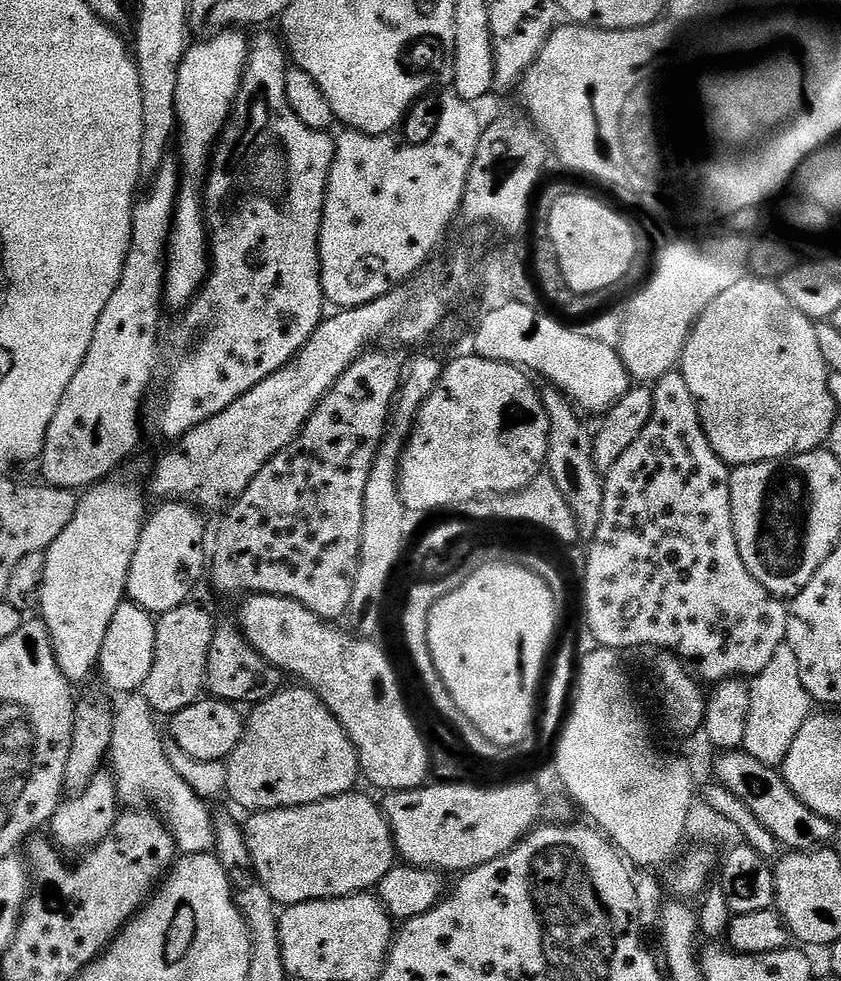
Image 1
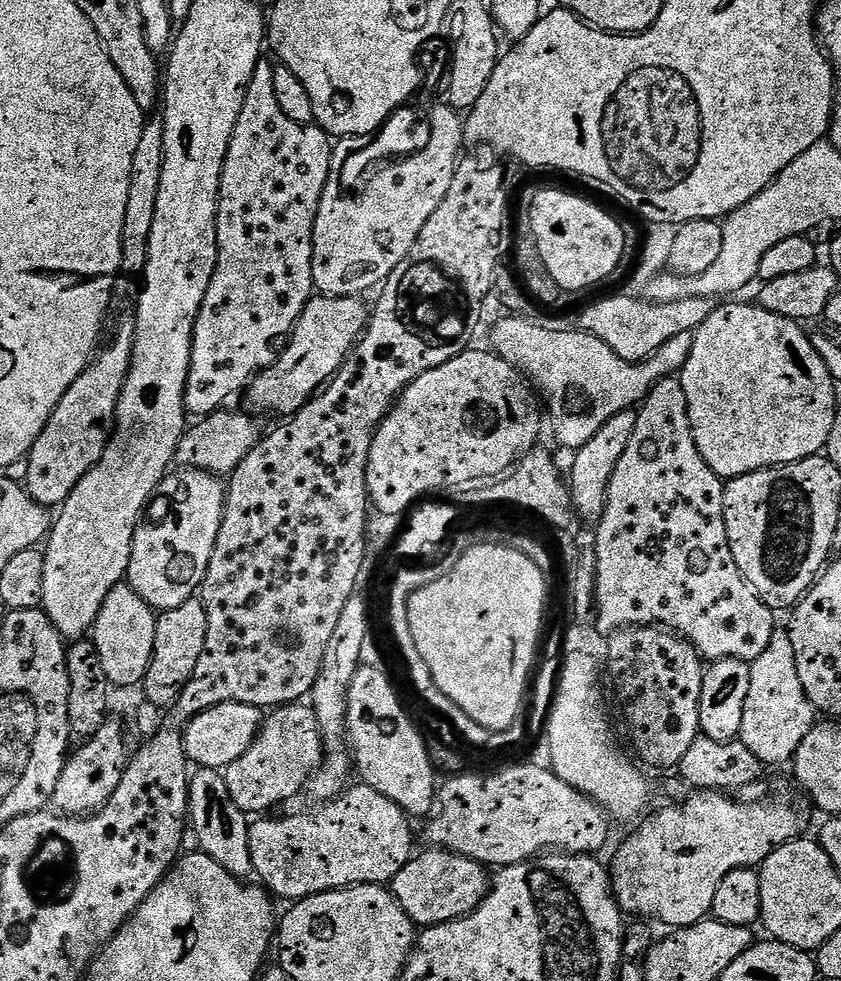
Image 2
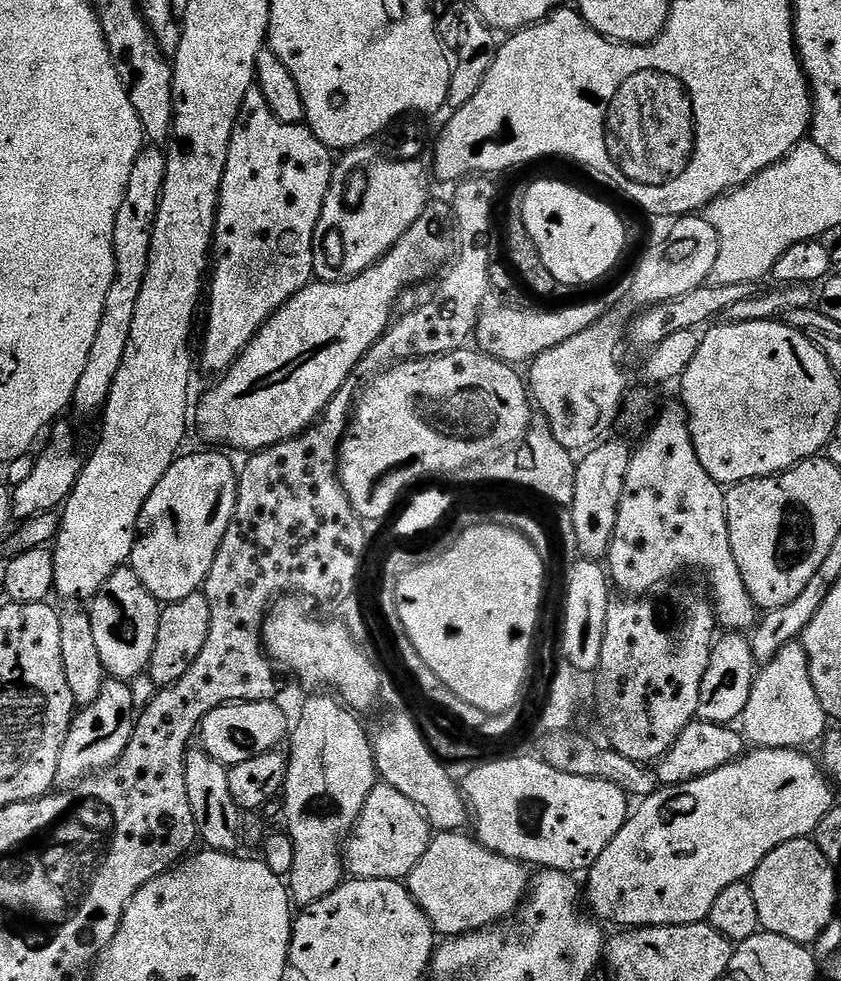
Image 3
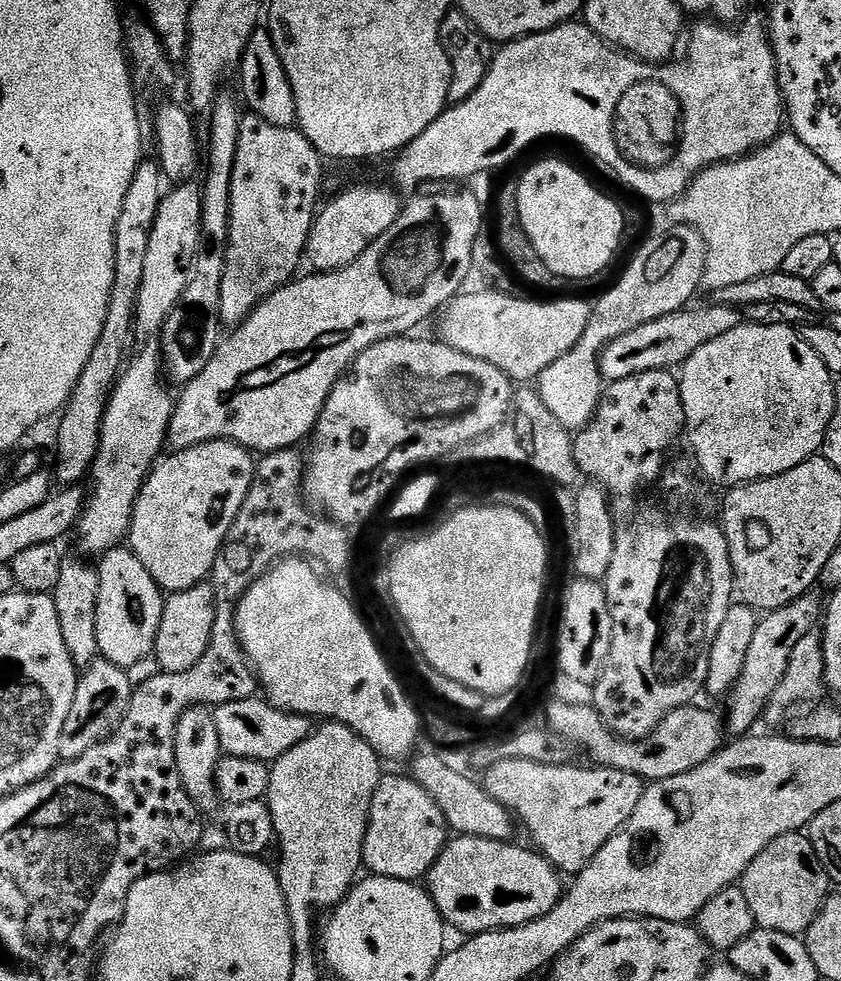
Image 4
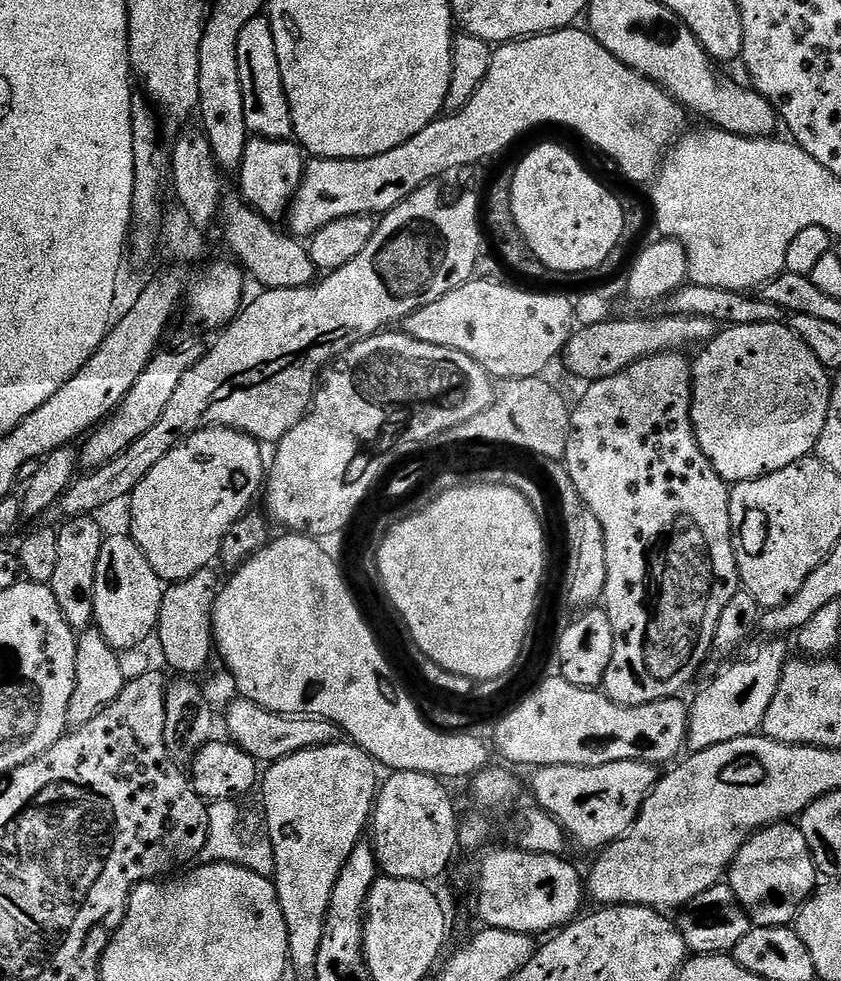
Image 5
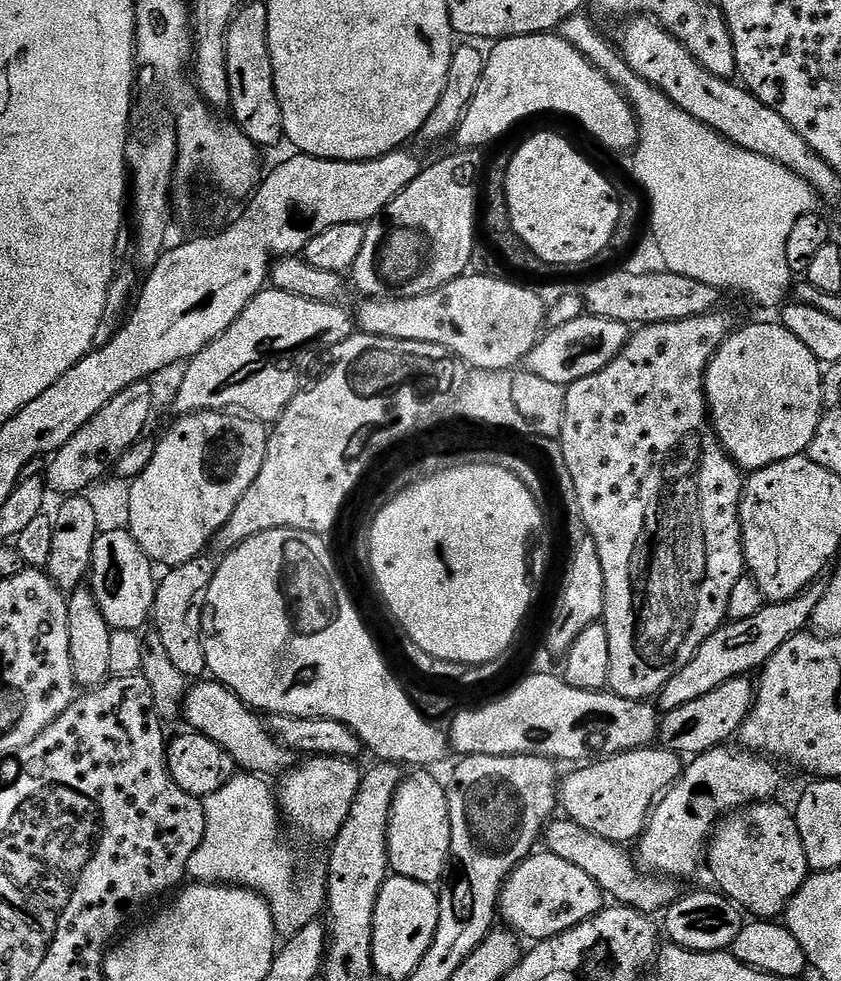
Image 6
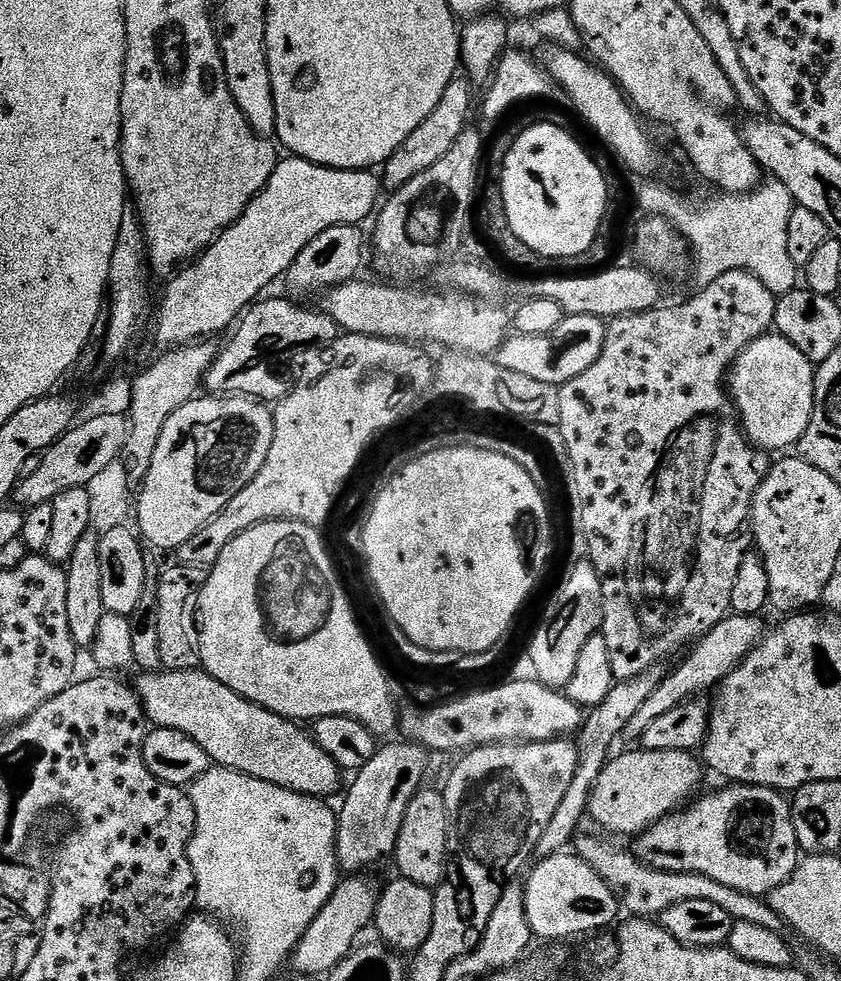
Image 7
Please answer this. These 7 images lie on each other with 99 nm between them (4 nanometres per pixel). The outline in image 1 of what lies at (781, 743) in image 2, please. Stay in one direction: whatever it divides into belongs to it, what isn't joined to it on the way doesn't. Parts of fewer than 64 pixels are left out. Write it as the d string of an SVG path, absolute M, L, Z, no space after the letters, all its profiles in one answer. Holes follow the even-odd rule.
M785 642L770 658L766 670L762 670L751 681L748 693L748 716L744 730L743 751L762 764L780 766L802 726L813 715L814 701L800 682L796 659Z

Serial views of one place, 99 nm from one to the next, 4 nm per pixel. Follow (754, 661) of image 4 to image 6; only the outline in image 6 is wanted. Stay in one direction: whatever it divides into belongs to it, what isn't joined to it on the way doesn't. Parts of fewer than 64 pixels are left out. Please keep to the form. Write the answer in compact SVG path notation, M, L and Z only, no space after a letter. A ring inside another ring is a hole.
M748 678L731 680L695 702L673 712L663 713L658 733L659 747L684 758L695 758L702 752L709 752L711 748L727 745L731 741L728 739L731 736L733 739L739 733L748 717L748 711L752 708L754 684L750 681Z

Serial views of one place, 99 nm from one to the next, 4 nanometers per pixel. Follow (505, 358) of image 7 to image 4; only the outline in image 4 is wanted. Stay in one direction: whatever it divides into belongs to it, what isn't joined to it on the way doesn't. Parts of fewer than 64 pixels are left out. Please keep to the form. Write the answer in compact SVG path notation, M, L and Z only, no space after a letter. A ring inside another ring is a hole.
M709 302L705 308L696 307L671 312L654 322L646 322L646 326L638 326L638 330L630 330L630 334L622 334L622 338L607 344L604 353L600 355L601 377L611 382L647 372L675 369L683 365L684 361L690 358L690 354L698 350L698 346L706 346L706 342L714 342L714 338L730 334L730 330L734 330L742 323L742 312L739 307L715 302Z

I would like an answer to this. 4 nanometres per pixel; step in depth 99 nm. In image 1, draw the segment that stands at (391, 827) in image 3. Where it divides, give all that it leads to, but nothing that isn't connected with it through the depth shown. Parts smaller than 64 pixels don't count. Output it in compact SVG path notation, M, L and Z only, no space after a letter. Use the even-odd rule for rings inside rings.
M356 795L335 796L297 808L275 808L249 815L248 821L243 821L248 864L258 883L277 905L291 906L311 900L358 896L375 889L382 877L394 867L392 834L377 801L375 804L368 796Z

